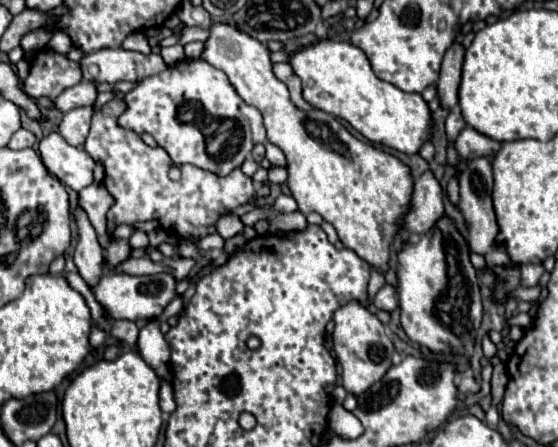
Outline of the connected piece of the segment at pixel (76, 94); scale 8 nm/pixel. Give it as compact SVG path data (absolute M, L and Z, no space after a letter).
M80 81L78 85L66 89L58 99L56 107L66 113L76 107L92 107L98 97L98 83L96 81Z

